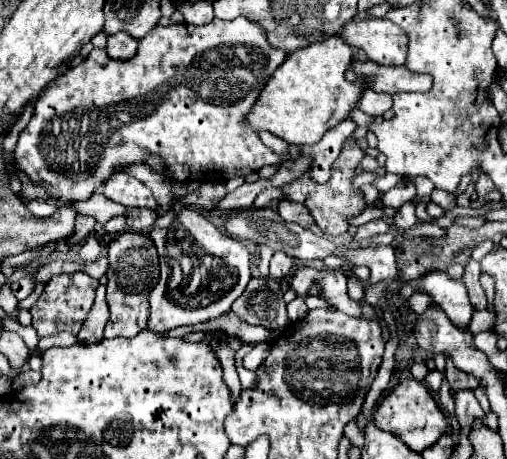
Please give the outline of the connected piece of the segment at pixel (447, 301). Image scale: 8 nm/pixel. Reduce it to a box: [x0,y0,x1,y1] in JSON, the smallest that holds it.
[411,272,473,326]

